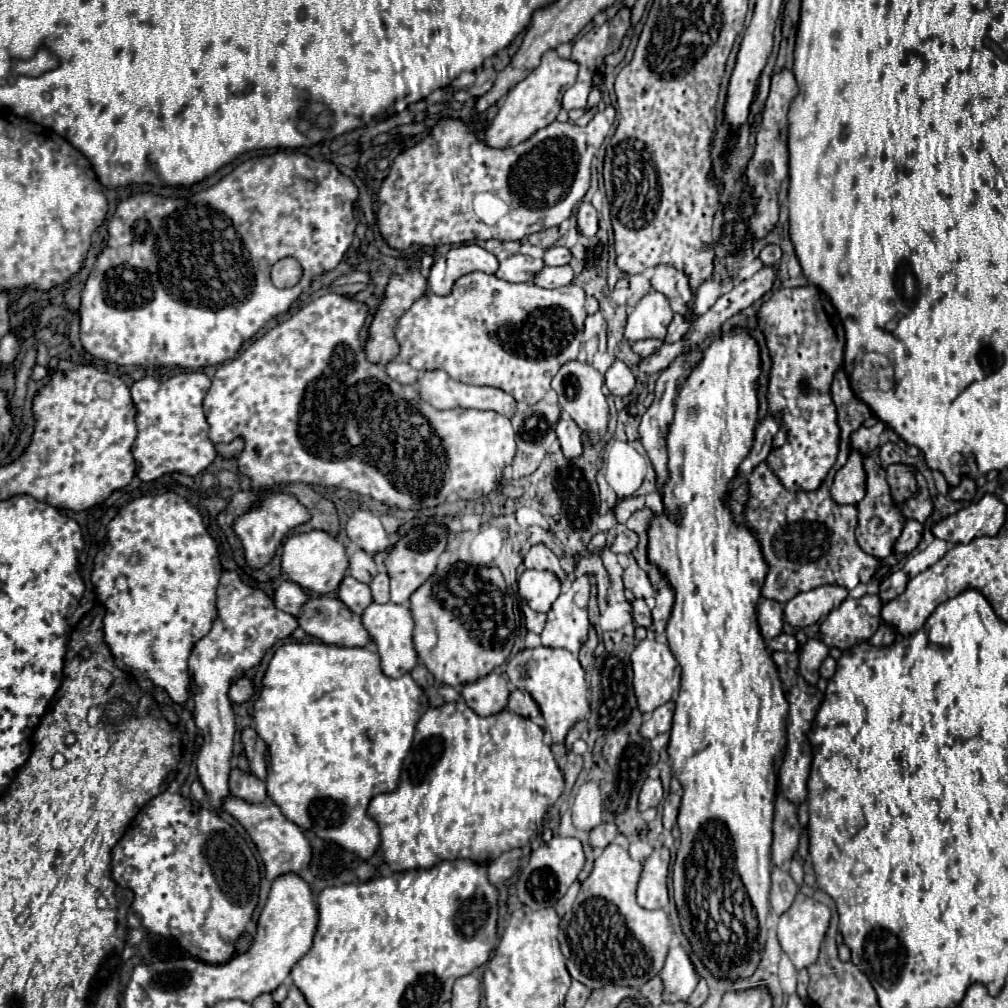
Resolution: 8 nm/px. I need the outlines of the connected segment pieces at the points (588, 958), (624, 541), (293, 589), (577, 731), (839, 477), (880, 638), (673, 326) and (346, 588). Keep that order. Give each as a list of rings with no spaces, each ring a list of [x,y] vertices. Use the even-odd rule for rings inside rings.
[[[610,843],[594,861],[594,869],[582,883],[576,903],[560,921],[560,949],[572,979],[590,989],[608,983],[640,989],[664,967],[664,955],[672,939],[668,915],[660,909],[648,911],[636,903],[636,885],[642,863],[630,859],[618,843]]]
[[[624,531],[614,539],[610,549],[616,553],[632,553],[636,549],[636,545],[638,545],[638,535],[634,531]]]
[[[284,581],[276,593],[274,593],[274,603],[276,607],[280,607],[282,611],[300,617],[302,613],[302,605],[308,601],[308,593],[304,589],[300,589],[300,585],[292,583],[292,581]]]
[[[582,719],[582,721],[578,721],[578,723],[568,731],[568,735],[566,735],[566,747],[568,747],[568,749],[570,749],[570,745],[572,745],[576,739],[582,737],[584,729],[586,729],[586,721]]]
[[[850,451],[846,465],[836,471],[830,495],[836,503],[856,505],[864,497],[864,465],[860,451]]]
[[[880,625],[878,627],[878,631],[870,637],[870,641],[872,641],[872,645],[874,647],[886,647],[886,645],[892,645],[894,641],[896,641],[896,631],[890,627],[890,625]]]
[[[692,311],[690,315],[684,315],[684,313],[674,313],[674,319],[672,319],[672,323],[668,325],[668,335],[666,335],[666,343],[674,343],[674,341],[678,341],[686,331],[688,331],[688,323],[692,321],[696,317],[696,313]]]
[[[350,575],[344,577],[344,581],[340,583],[338,589],[338,599],[354,613],[362,615],[364,609],[372,603],[372,595],[370,595],[370,587],[366,583],[360,583],[356,579],[352,579]]]

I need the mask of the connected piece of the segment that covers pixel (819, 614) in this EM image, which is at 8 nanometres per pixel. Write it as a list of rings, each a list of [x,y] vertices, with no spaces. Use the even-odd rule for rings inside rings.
[[[822,585],[806,593],[798,593],[784,605],[784,619],[792,627],[814,625],[832,609],[836,609],[846,599],[846,595],[848,591],[836,585]]]

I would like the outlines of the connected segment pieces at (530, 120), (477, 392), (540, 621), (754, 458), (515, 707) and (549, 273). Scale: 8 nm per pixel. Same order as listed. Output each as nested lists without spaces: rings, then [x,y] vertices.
[[[554,49],[542,55],[542,63],[520,83],[516,83],[506,99],[500,101],[498,115],[492,119],[484,141],[490,147],[512,147],[526,141],[538,129],[550,125],[562,109],[562,95],[566,87],[574,85],[578,75],[578,63],[572,59],[562,59]]]
[[[424,371],[420,375],[420,397],[434,409],[480,409],[496,411],[512,417],[516,413],[516,401],[512,395],[496,387],[474,387],[450,379],[444,371]]]
[[[530,607],[524,609],[524,617],[526,617],[526,627],[528,631],[532,633],[542,633],[544,625],[546,625],[546,613],[538,613],[538,611],[532,611]]]
[[[766,417],[766,419],[756,427],[752,449],[750,449],[750,453],[746,455],[746,459],[740,463],[736,477],[748,475],[758,463],[762,463],[762,461],[766,459],[766,455],[768,455],[770,449],[772,449],[772,437],[778,433],[778,429],[780,429],[780,423],[778,423],[778,419],[772,419],[772,417]]]
[[[512,691],[512,701],[510,701],[508,707],[514,713],[522,715],[522,717],[538,717],[540,715],[540,709],[538,709],[536,701],[528,693],[524,693],[524,691]]]
[[[560,265],[560,267],[544,267],[544,271],[540,271],[540,275],[536,275],[534,283],[538,287],[556,289],[556,287],[570,285],[572,279],[574,279],[574,269],[570,265]]]

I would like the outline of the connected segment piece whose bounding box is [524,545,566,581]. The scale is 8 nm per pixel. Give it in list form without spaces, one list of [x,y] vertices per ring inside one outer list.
[[[534,545],[534,547],[528,551],[528,555],[526,555],[526,559],[524,559],[524,565],[526,565],[526,569],[550,571],[550,573],[554,573],[560,581],[564,581],[564,577],[566,577],[564,569],[560,567],[560,559],[558,559],[548,547],[544,547],[544,545]]]

